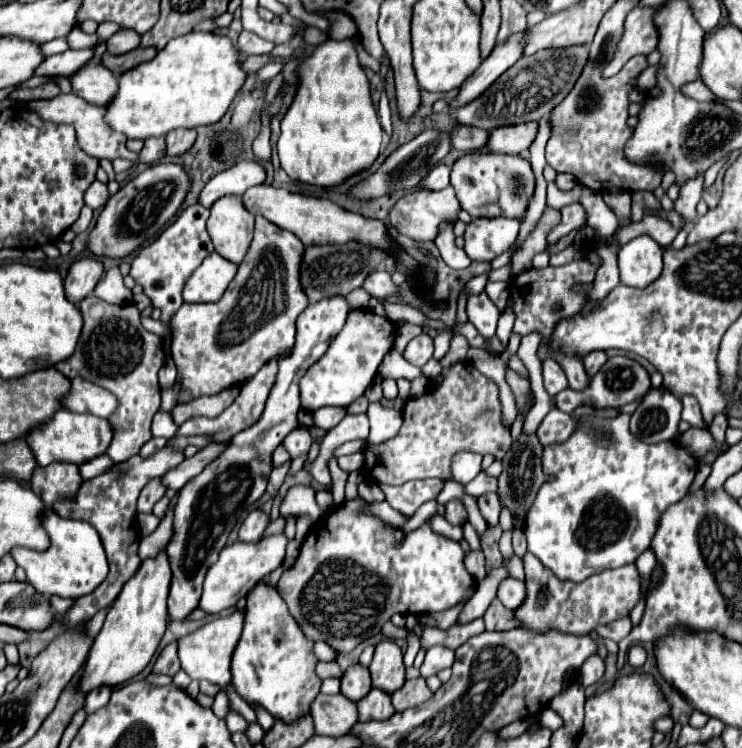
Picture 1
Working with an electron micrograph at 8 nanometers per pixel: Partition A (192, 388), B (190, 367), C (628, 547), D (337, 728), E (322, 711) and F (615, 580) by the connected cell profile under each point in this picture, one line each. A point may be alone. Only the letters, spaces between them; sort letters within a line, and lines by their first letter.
A B
C
D E
F

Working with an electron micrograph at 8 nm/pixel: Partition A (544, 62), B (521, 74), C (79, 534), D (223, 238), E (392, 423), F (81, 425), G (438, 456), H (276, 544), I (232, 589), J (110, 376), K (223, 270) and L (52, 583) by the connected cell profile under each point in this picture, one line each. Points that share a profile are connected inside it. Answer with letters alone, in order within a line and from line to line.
A B
C L
D
E
F
G
H I
J
K

